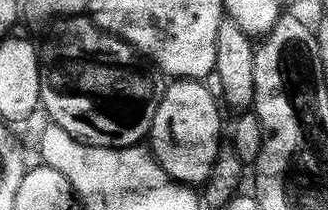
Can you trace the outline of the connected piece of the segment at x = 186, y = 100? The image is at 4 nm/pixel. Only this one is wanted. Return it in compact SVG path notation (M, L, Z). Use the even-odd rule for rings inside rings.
M175 79L163 90L163 98L159 100L157 111L153 115L151 132L149 134L149 148L159 166L181 185L192 187L202 186L210 175L215 156L221 142L219 135L219 107L220 102L206 89L204 82L199 79Z

